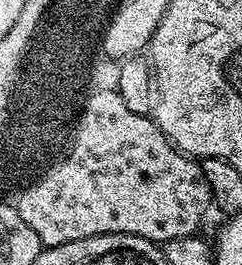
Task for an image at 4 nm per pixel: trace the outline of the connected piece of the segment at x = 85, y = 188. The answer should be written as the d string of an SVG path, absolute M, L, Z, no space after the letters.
M117 93L114 96L96 96L95 99L91 99L91 107L87 107L87 113L77 132L77 141L74 142L70 158L67 158L66 163L63 163L58 171L42 175L31 182L27 195L24 195L17 206L21 213L21 221L25 221L25 225L29 225L29 229L33 229L33 233L37 233L43 247L56 247L57 245L65 245L69 241L81 241L85 237L97 237L98 235L136 235L137 237L145 237L156 245L162 245L177 237L196 234L200 230L198 227L203 223L203 214L206 213L207 207L212 206L212 202L209 181L205 181L202 162L178 151L167 140L165 133L161 133L161 129L155 124L151 115L133 113L133 109L129 109L129 105L125 105L124 99Z

